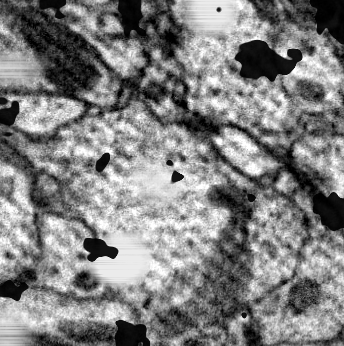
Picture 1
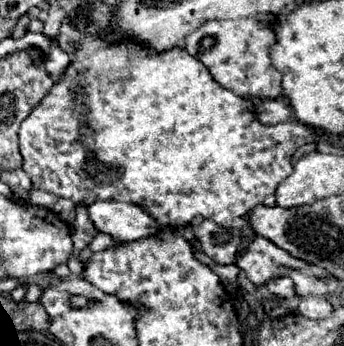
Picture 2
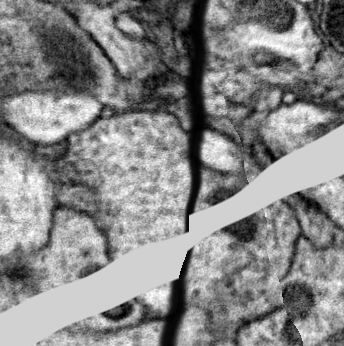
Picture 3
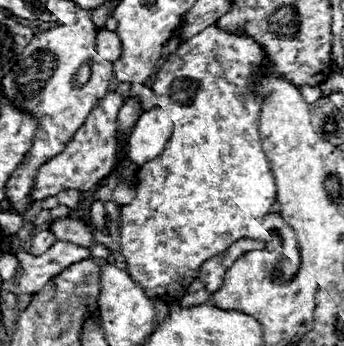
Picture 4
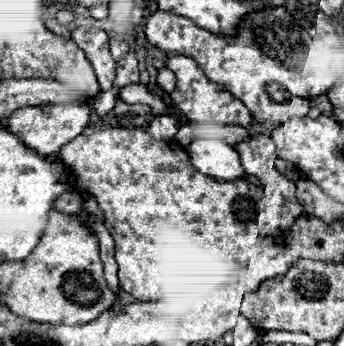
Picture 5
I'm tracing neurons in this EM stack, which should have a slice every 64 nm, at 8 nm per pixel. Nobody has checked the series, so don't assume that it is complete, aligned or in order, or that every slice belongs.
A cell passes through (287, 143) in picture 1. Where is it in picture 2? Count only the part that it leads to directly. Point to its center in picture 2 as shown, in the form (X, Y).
(102, 240)

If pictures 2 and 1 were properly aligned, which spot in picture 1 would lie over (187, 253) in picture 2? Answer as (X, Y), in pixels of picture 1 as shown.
(189, 94)

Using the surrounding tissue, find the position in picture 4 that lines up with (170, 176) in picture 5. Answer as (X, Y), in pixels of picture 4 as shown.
(168, 184)

